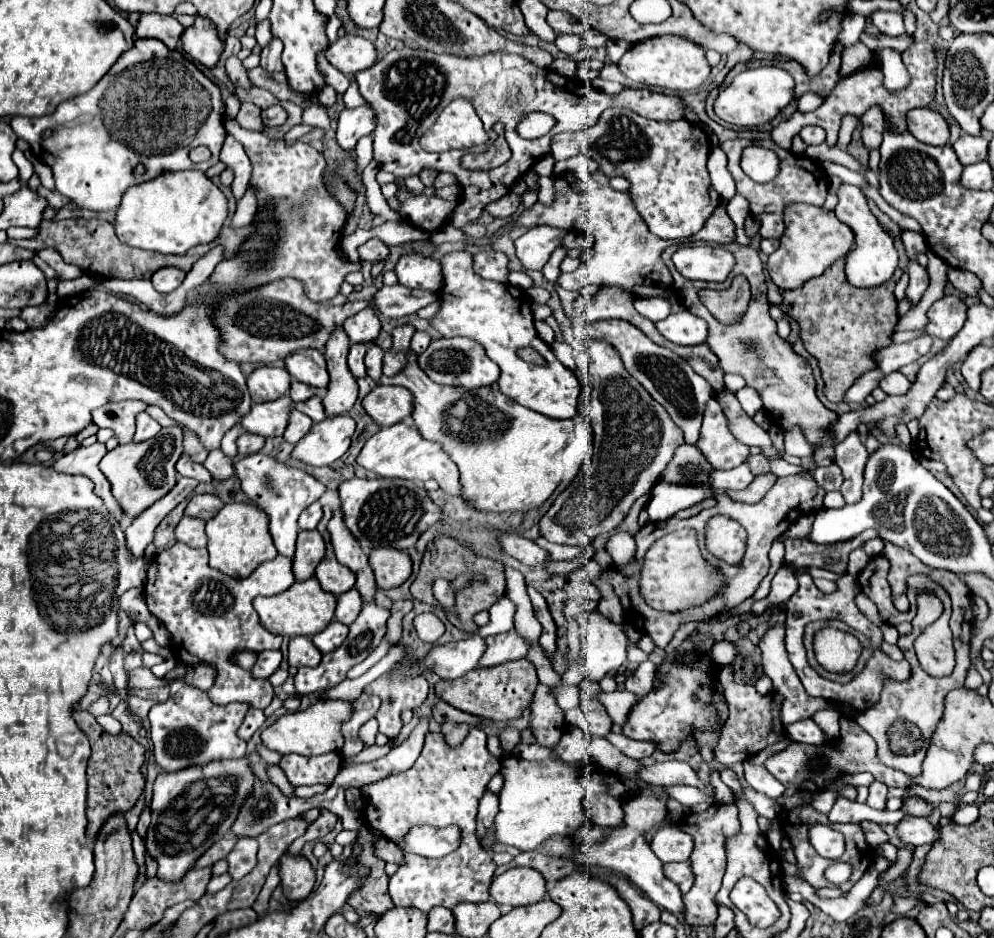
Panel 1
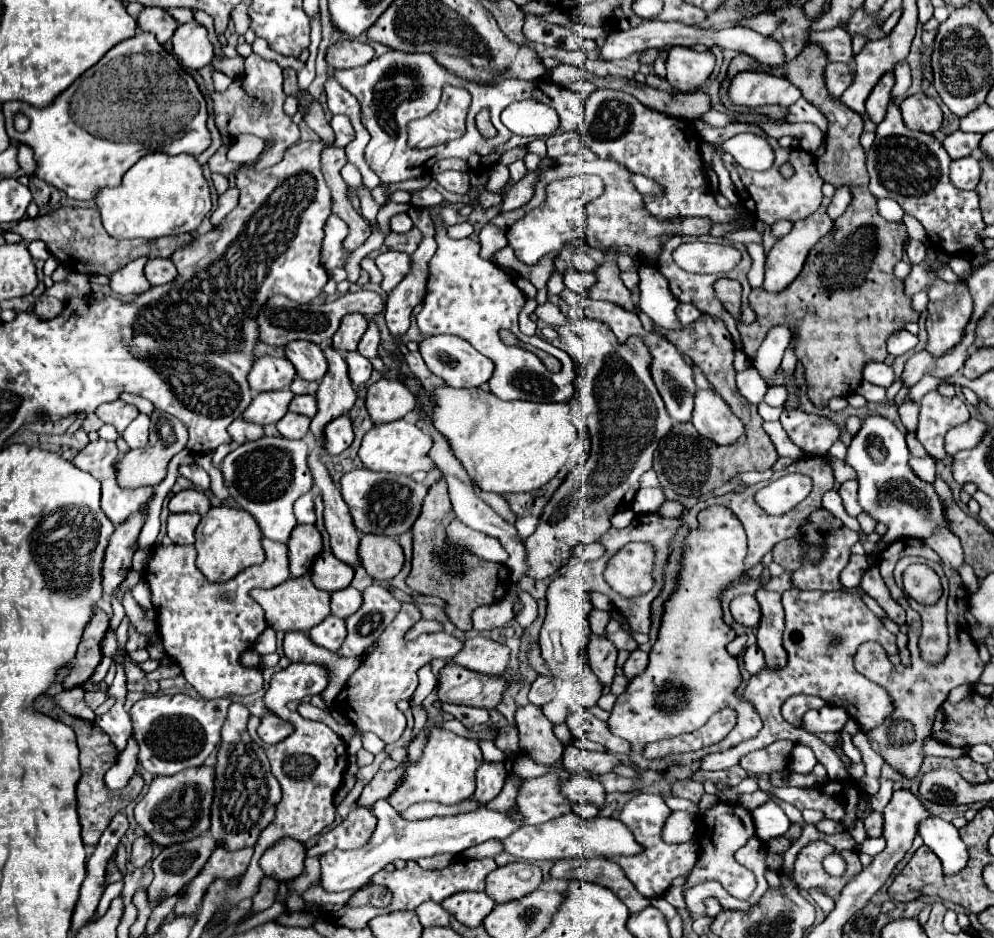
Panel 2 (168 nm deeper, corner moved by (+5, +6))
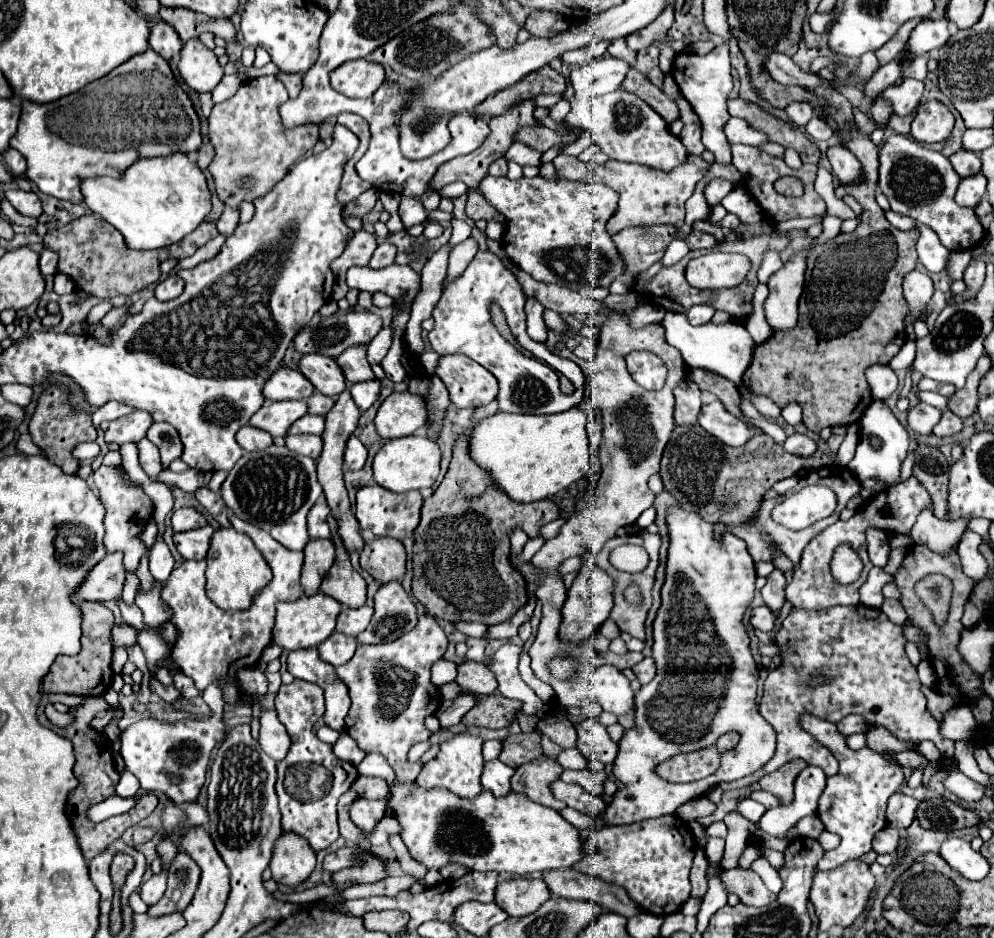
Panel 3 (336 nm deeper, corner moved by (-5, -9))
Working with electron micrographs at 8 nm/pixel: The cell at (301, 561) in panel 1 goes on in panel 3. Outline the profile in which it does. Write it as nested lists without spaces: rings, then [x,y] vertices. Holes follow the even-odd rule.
[[[309,540],[305,546],[305,564],[301,574],[301,588],[307,596],[319,592],[323,576],[329,572],[335,560],[335,546],[331,540]]]

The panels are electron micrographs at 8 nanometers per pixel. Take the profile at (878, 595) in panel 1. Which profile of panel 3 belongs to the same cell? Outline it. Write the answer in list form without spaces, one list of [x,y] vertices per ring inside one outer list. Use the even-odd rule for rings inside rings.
[[[885,600],[883,606],[881,606],[881,610],[895,624],[905,624],[905,620],[907,620],[907,614],[905,614],[905,610],[903,610],[903,606],[901,606],[899,600]]]

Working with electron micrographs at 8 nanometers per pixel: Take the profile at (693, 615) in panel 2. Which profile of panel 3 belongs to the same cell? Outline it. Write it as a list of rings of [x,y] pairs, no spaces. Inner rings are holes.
[[[671,506],[667,508],[667,528],[669,528],[669,550],[667,550],[667,566],[665,566],[665,584],[661,588],[661,608],[657,612],[657,618],[653,622],[653,658],[655,658],[655,666],[657,666],[657,676],[641,686],[641,690],[637,692],[635,696],[635,728],[625,732],[623,740],[619,742],[619,752],[617,752],[617,758],[615,758],[615,764],[613,764],[613,774],[619,782],[623,782],[623,788],[615,792],[611,804],[605,808],[603,816],[601,816],[601,822],[603,824],[609,824],[609,826],[619,826],[619,824],[633,824],[633,822],[641,822],[641,820],[647,820],[647,818],[657,818],[657,816],[665,816],[665,814],[675,814],[675,810],[699,796],[705,796],[705,792],[713,790],[719,782],[733,782],[733,780],[739,780],[743,776],[749,776],[753,772],[757,772],[759,768],[763,768],[763,764],[773,756],[775,752],[775,730],[771,728],[771,724],[767,724],[767,720],[763,720],[763,716],[759,714],[759,708],[757,708],[757,682],[759,682],[759,666],[751,654],[751,648],[749,648],[749,634],[747,634],[747,628],[743,626],[743,616],[745,616],[745,610],[749,608],[753,596],[755,596],[755,562],[753,558],[749,556],[747,552],[747,544],[745,540],[737,538],[735,534],[731,532],[721,532],[721,538],[715,540],[715,526],[705,522],[701,516],[697,516],[695,512],[687,512],[683,510],[681,506]],[[679,666],[693,666],[693,670],[685,668],[685,672],[679,672]],[[727,732],[737,732],[741,736],[739,744],[727,752],[721,754],[721,764],[719,768],[703,778],[703,780],[697,780],[697,782],[689,782],[689,784],[673,784],[673,782],[667,782],[667,780],[661,780],[655,772],[657,764],[677,756],[677,754],[687,754],[687,752],[695,752],[695,750],[703,750],[703,748],[709,748],[709,746],[715,746],[717,744],[717,738],[727,734]]]

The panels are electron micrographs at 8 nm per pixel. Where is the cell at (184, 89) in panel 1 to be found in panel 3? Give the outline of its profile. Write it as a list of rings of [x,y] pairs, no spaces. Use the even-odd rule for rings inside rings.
[[[151,48],[123,62],[107,76],[87,84],[87,88],[75,94],[63,96],[49,104],[35,104],[31,100],[23,100],[19,128],[17,134],[11,138],[11,146],[19,150],[27,160],[25,178],[35,182],[39,192],[75,204],[79,204],[83,198],[79,192],[81,178],[101,176],[101,174],[119,176],[119,172],[125,170],[129,164],[133,164],[135,156],[139,154],[139,152],[121,152],[121,150],[141,142],[167,144],[173,146],[173,152],[185,152],[185,154],[197,152],[197,148],[201,146],[199,118],[195,114],[189,96],[181,90],[179,82],[169,70],[169,64],[161,56],[157,56],[157,52],[153,52]]]

